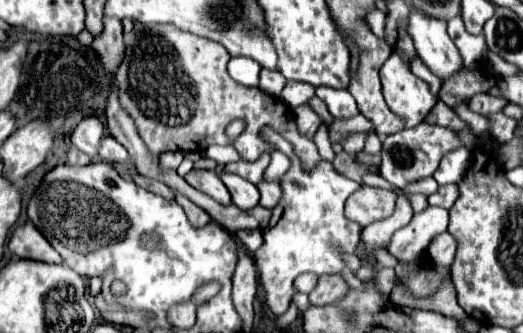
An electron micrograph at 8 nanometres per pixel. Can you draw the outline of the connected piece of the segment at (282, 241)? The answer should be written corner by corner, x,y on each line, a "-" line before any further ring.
264,127
261,135
264,140
274,143
276,149
288,155
292,161
290,171
282,177
282,199
272,209
272,219
262,231
264,245
256,253
260,283
266,291
266,307
272,313
282,315
296,295
294,279
298,275
340,273
346,267
344,255
356,253
360,227
344,217
344,201
352,193
356,193
360,183
338,175
334,167
324,159
318,163
318,167
314,165
314,169
302,169
302,161
298,161
298,155
286,139
276,135
270,127

